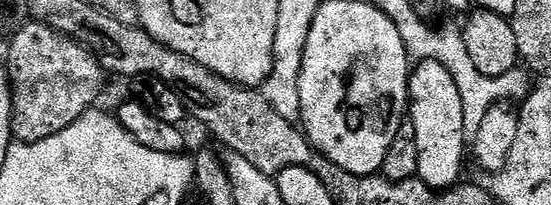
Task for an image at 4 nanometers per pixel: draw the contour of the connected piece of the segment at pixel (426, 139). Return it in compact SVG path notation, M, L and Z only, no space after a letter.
M425 59L414 64L407 80L407 97L409 100L409 121L417 133L417 165L418 178L426 187L446 189L460 182L459 174L463 171L463 139L465 140L465 113L461 105L461 93L457 93L457 81L453 81L453 73L445 69L436 59Z

